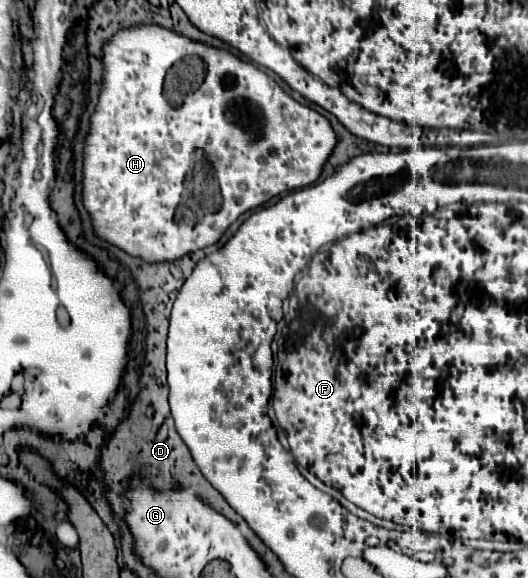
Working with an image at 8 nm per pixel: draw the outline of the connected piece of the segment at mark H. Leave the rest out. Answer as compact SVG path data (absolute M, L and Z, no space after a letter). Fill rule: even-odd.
M137 24L137 26L121 28L119 32L115 32L111 38L107 38L107 40L103 42L103 56L101 56L101 64L103 64L103 76L101 76L101 92L99 92L99 102L97 102L95 112L93 112L93 114L91 114L91 118L89 118L89 130L87 130L87 138L85 138L85 146L83 146L83 206L85 206L85 210L89 212L93 232L95 232L99 238L103 238L105 242L109 242L109 244L113 244L113 246L117 246L117 248L125 250L125 252L127 252L129 256L133 256L133 258L141 258L143 262L149 262L149 264L157 264L157 262L175 262L175 260L179 260L179 258L183 258L183 256L187 256L187 254L191 254L191 252L197 252L197 250L201 250L201 248L207 248L207 246L217 244L217 242L221 240L221 236L225 234L225 230L227 230L227 228L229 228L229 226L231 226L231 224L233 224L233 222L235 222L241 214L245 214L247 210L257 208L257 206L263 206L265 202L269 202L271 198L275 198L275 196L279 196L279 194L285 194L285 192L291 192L291 190L297 190L297 188L303 188L303 186L313 184L313 182L321 176L323 166L325 166L325 162L329 160L329 156L331 156L331 152L333 152L333 148L335 148L335 144L337 144L337 136L335 136L333 128L331 128L331 122L329 122L325 116L321 116L317 110L313 110L313 108L309 108L309 106L305 106L305 104L301 104L301 102L293 100L293 98L291 98L291 96L288 95L279 86L279 84L275 82L275 80L265 74L263 70L259 70L255 64L251 62L243 62L243 60L239 60L237 56L233 56L233 54L231 54L231 52L227 52L227 50L213 48L213 46L209 46L209 44L203 44L203 42L191 40L191 38L187 38L187 36L181 36L181 34L177 34L177 32L173 32L173 30L165 28L165 26L159 26L159 24ZM165 76L167 76L167 80L171 80L171 82L169 82L169 86L173 86L173 82L187 82L187 78L195 78L195 76L197 76L197 80L199 80L201 84L197 86L197 90L193 90L193 92L185 94L183 104L179 104L179 106L171 106L169 98L165 96ZM235 98L247 98L247 100L253 100L255 104L259 104L261 112L265 112L265 128L263 128L263 138L253 138L253 136L249 136L249 132L245 132L243 128L239 128L239 126L231 124L229 120L225 120L225 116L223 116L223 106L231 104L231 100L235 100Z

